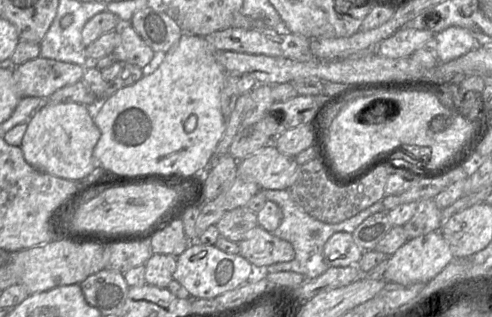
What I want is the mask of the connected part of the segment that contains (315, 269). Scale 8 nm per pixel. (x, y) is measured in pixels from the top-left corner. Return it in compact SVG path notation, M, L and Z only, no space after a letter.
M260 189L259 192L264 194L266 200L275 202L282 211L281 222L272 233L276 237L288 241L295 251L295 257L291 261L269 265L266 267L266 272L291 271L304 275L306 279L317 278L328 269L328 266L323 260L323 247L327 240L336 232L347 232L352 234L352 232L367 218L372 207L371 205L355 216L342 222L329 224L321 222L306 213L303 208L291 198L287 189Z

